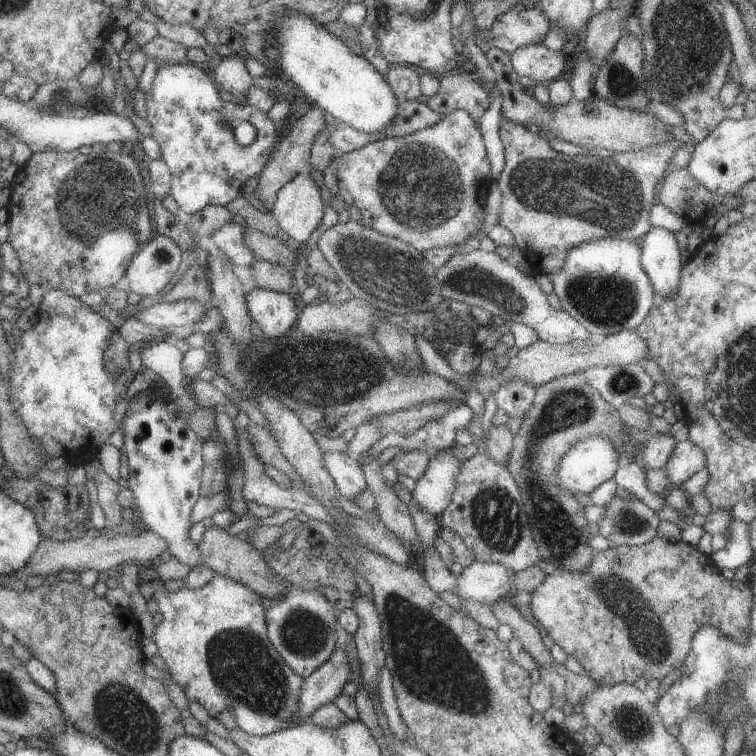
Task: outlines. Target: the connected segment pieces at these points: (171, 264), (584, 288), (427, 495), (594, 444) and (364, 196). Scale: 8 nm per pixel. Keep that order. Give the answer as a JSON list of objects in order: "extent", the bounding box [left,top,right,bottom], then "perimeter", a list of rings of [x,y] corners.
[{"extent":[124,236,182,298],"perimeter":[[[168,236],[154,237],[132,258],[124,277],[128,292],[156,298],[174,278],[182,261],[182,250]]]},{"extent":[549,238,655,339],"perimeter":[[[602,238],[602,240],[594,240],[594,242],[576,246],[576,248],[568,250],[564,268],[549,276],[554,285],[553,293],[560,298],[563,310],[582,324],[593,339],[617,334],[622,330],[635,330],[652,310],[655,296],[650,278],[642,267],[642,256],[640,241]]]},{"extent":[411,449,462,516],"perimeter":[[[443,449],[440,454],[430,455],[430,464],[411,492],[412,501],[418,510],[441,516],[450,504],[456,487],[456,476],[462,468],[462,461],[456,458],[454,449]]]},{"extent":[556,436,622,497],"perimeter":[[[594,436],[594,438],[586,438],[574,444],[569,452],[564,454],[560,464],[558,464],[558,472],[556,472],[556,484],[562,490],[568,490],[568,494],[573,497],[576,494],[592,493],[600,484],[607,480],[614,479],[614,474],[620,469],[622,457],[618,456],[618,450],[614,448],[614,444],[610,444],[608,438],[604,436]]]},{"extent":[333,110,492,253],"perimeter":[[[466,110],[448,112],[438,124],[412,134],[376,140],[357,150],[335,154],[333,158],[338,182],[348,190],[360,210],[361,225],[371,230],[402,240],[420,253],[446,246],[459,248],[474,232],[483,231],[484,199],[492,186],[490,160],[479,127]]]}]

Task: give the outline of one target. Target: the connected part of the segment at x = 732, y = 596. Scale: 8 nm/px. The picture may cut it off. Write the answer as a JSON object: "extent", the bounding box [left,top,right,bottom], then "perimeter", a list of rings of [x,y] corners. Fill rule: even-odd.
{"extent":[530,536,753,685],"perimeter":[[[656,536],[649,542],[642,545],[620,545],[616,548],[608,550],[596,551],[592,564],[584,570],[584,572],[572,572],[572,570],[562,570],[556,567],[553,574],[547,575],[543,584],[540,584],[532,595],[532,603],[530,608],[534,618],[544,627],[550,638],[555,644],[562,648],[566,655],[576,656],[576,660],[582,664],[585,673],[589,675],[597,684],[614,685],[619,683],[633,684],[638,678],[644,678],[647,681],[658,679],[662,681],[675,668],[679,668],[684,663],[684,660],[691,658],[691,644],[694,634],[704,628],[704,626],[711,626],[714,631],[719,631],[722,637],[728,640],[734,640],[738,644],[746,644],[751,642],[751,609],[753,606],[753,591],[752,588],[744,581],[726,580],[721,574],[720,569],[717,568],[710,555],[700,552],[698,547],[686,544],[683,541],[669,542],[668,540]],[[640,622],[640,630],[632,632],[632,626],[636,626]]]}

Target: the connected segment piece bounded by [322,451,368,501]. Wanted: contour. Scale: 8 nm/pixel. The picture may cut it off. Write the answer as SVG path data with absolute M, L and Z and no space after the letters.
M324 452L324 466L339 489L339 495L350 501L354 500L362 490L368 488L359 461L345 453Z

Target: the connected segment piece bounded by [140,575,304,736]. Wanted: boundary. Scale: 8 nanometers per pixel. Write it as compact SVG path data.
M216 575L202 588L190 590L182 588L168 592L159 580L142 583L142 592L154 598L160 607L164 620L157 626L153 641L158 647L159 656L164 659L166 668L189 701L196 701L206 709L210 717L218 718L226 710L232 710L237 726L246 734L267 736L292 727L296 714L298 696L304 679L294 673L293 666L283 661L269 640L266 625L266 612L261 606L262 599L257 593L229 577Z

